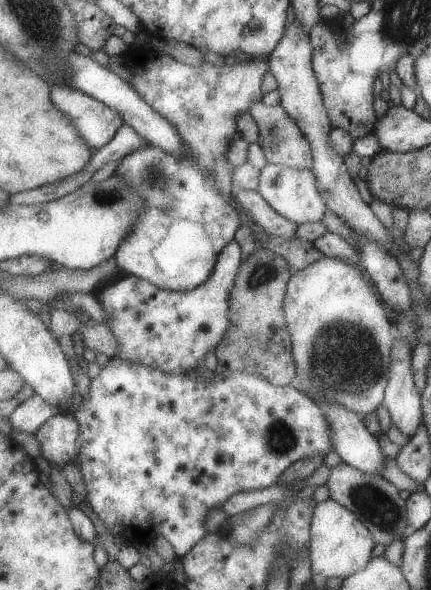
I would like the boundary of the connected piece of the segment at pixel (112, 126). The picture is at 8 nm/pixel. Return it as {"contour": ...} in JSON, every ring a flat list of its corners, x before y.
{"contour":[[54,83,52,88,56,106,72,118,95,153,108,144,116,136,120,125,124,124,119,111,112,110,107,103,74,85]]}

